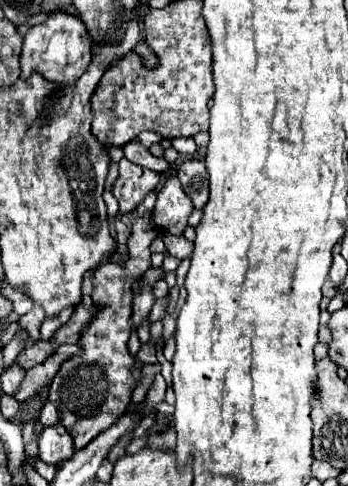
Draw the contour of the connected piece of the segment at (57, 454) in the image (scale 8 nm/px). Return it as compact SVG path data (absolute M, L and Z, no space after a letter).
M61 423L45 425L37 443L39 443L39 457L51 465L69 459L75 453L73 439L65 431L65 427L61 427Z

